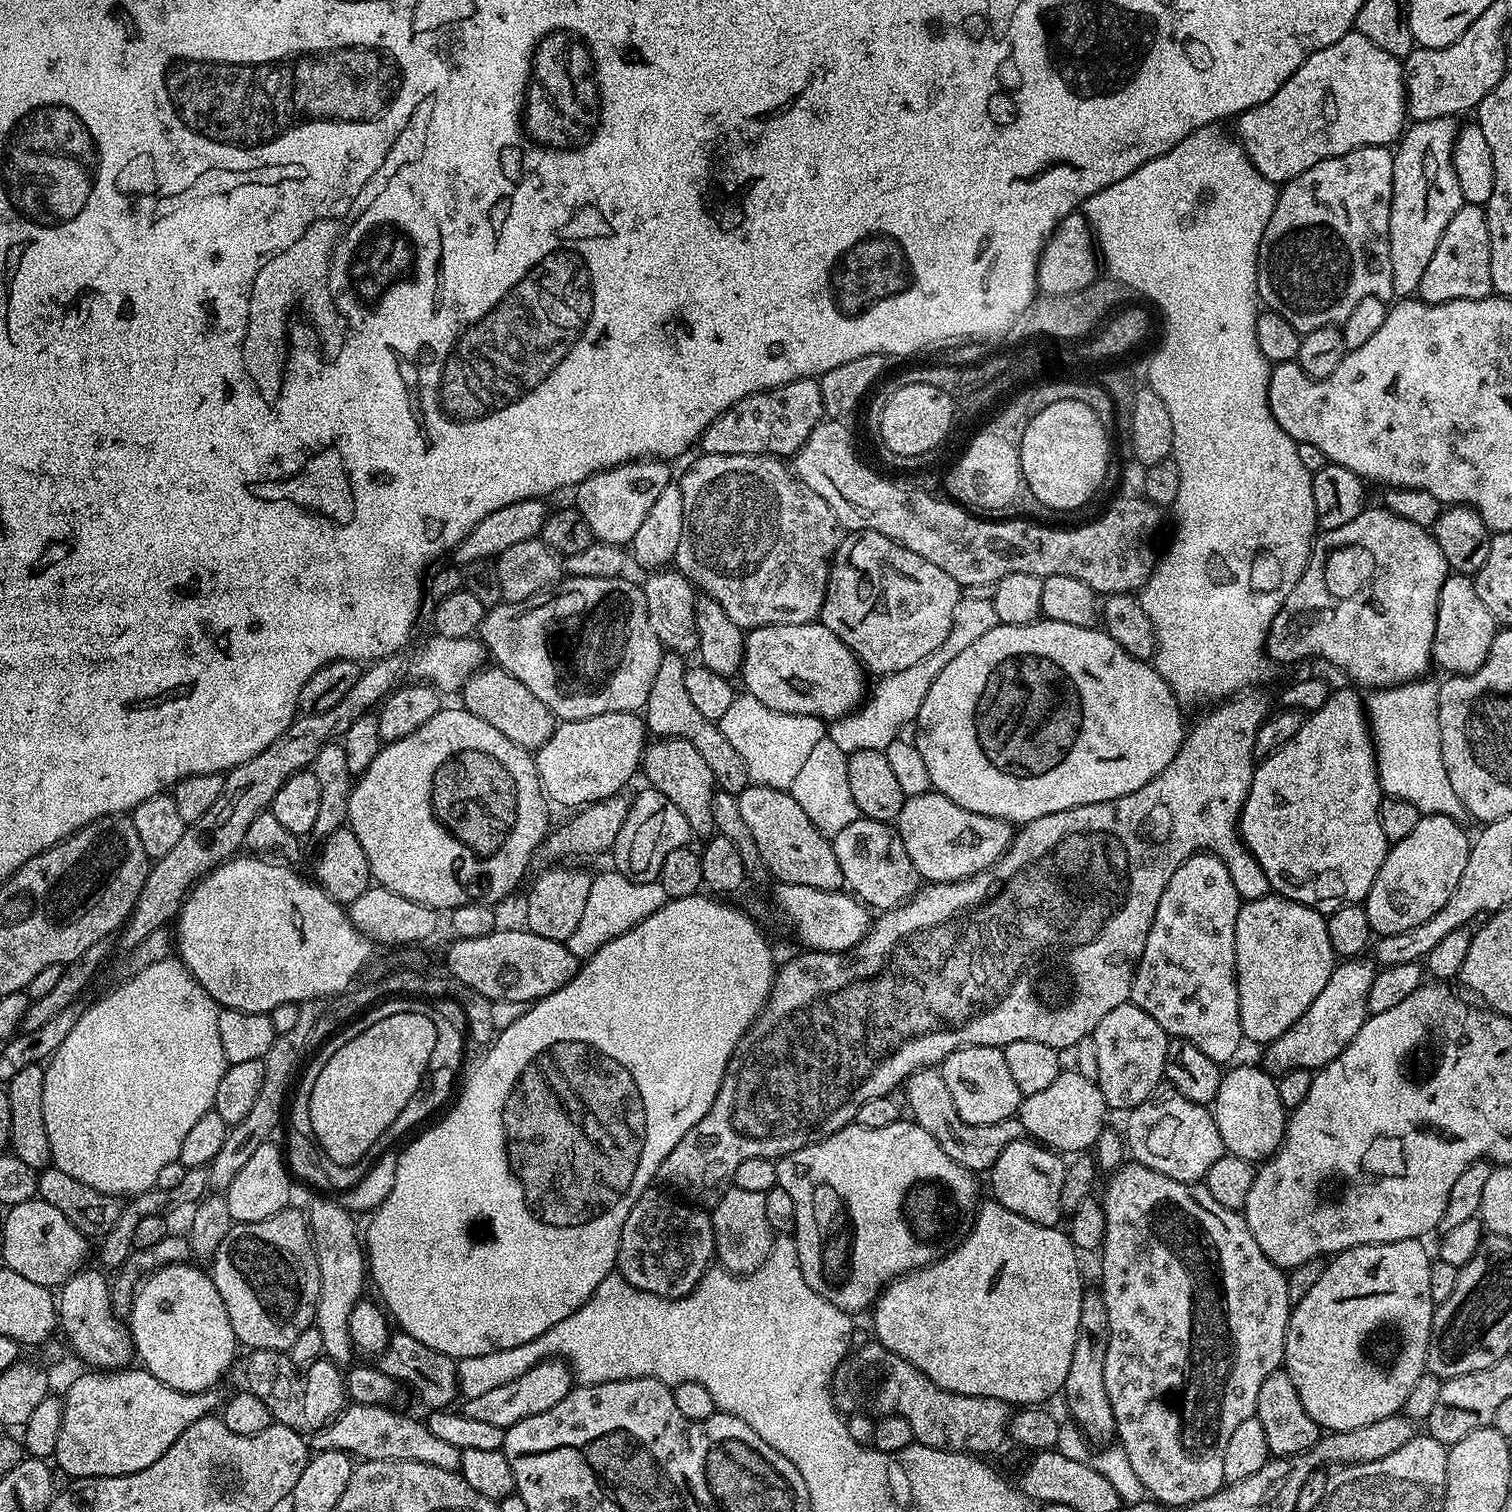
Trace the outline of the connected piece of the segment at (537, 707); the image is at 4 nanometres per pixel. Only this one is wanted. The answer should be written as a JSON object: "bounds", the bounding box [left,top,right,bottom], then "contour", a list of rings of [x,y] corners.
{"bounds":[463,666,558,750],"contour":[[[485,666],[475,672],[464,683],[463,696],[463,711],[474,714],[476,720],[487,722],[502,738],[510,738],[510,742],[529,750],[539,750],[552,737],[558,723],[558,717],[548,709],[546,702],[534,698],[518,678],[499,666]]]}

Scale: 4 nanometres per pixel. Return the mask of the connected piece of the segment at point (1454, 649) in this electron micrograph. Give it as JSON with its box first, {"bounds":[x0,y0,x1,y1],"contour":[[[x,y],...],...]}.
{"bounds":[1432,574,1498,674],"contour":[[[1450,574],[1442,586],[1442,594],[1438,594],[1438,610],[1436,611],[1436,625],[1434,626],[1434,638],[1432,639],[1432,658],[1438,665],[1441,664],[1448,674],[1467,674],[1478,670],[1482,662],[1490,654],[1490,646],[1494,642],[1498,631],[1498,621],[1486,610],[1482,598],[1478,598],[1476,581],[1472,576]]]}

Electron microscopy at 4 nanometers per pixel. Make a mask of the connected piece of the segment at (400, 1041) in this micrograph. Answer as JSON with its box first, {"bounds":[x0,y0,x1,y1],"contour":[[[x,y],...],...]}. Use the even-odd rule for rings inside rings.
{"bounds":[312,1016,432,1164],"contour":[[[394,1016],[376,1025],[370,1032],[365,1032],[359,1040],[355,1040],[343,1052],[337,1052],[332,1063],[317,1080],[316,1091],[312,1099],[312,1120],[319,1133],[320,1140],[332,1157],[339,1164],[359,1162],[367,1157],[370,1146],[394,1122],[394,1118],[402,1113],[406,1102],[420,1092],[428,1072],[429,1052],[432,1051],[432,1025],[420,1016]]]}

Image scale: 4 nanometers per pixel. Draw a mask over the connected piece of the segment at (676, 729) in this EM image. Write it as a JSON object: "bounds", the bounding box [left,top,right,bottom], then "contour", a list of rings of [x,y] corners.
{"bounds":[642,651,750,794],"contour":[[[665,651],[661,655],[658,674],[654,674],[654,686],[650,686],[650,698],[642,709],[646,717],[647,731],[656,738],[675,738],[691,742],[698,750],[698,754],[706,758],[706,766],[710,766],[719,791],[739,794],[750,784],[746,762],[738,751],[730,746],[725,734],[722,734],[719,723],[702,718],[701,712],[694,706],[694,701],[686,691],[689,665],[684,664],[684,660],[685,657],[678,652]]]}

